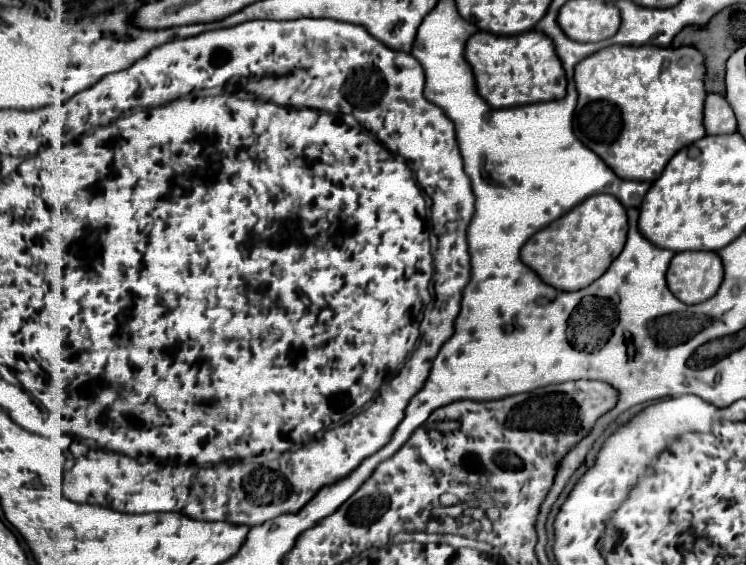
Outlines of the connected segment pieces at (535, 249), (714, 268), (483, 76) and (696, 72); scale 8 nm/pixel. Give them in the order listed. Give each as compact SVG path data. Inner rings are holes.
M596 194L572 208L562 218L554 220L540 232L536 232L520 252L520 260L536 270L544 284L572 292L590 286L598 280L612 260L622 252L628 232L628 218L624 206L610 194Z
M680 252L670 262L666 282L678 300L698 304L716 294L722 276L722 260L716 252Z
M530 30L516 36L476 32L466 42L464 56L472 66L478 94L492 108L510 108L532 102L558 100L566 94L566 74L554 52L552 40L542 32Z
M608 46L584 58L576 66L574 82L578 90L578 106L574 114L574 134L586 148L598 154L616 176L624 180L654 182L680 148L706 136L702 124L702 108L706 98L704 74L704 56L692 46Z

